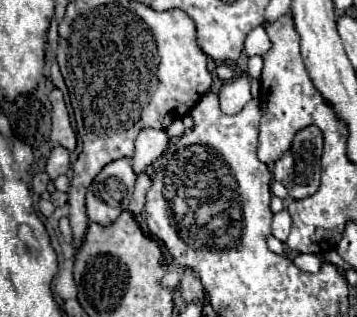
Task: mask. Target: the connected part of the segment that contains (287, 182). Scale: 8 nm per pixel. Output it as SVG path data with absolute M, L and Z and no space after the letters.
M317 126L297 132L293 146L275 162L273 176L295 200L307 198L319 188L319 158L323 152L323 134Z

